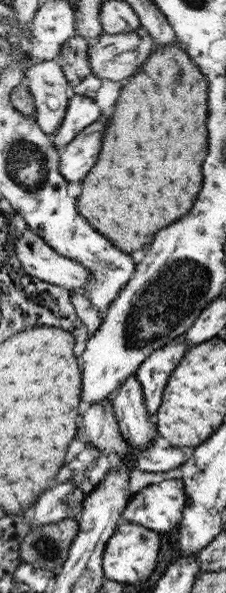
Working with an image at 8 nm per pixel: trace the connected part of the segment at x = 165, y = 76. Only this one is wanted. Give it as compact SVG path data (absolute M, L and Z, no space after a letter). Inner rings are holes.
M176 42L161 46L161 48L156 47L138 72L125 82L120 98L118 98L118 104L116 104L116 114L112 114L110 126L108 126L108 130L104 134L100 158L98 158L96 166L81 180L82 193L77 200L77 211L80 216L83 216L93 226L94 230L100 230L99 233L103 234L116 248L128 254L134 254L136 250L144 249L146 244L152 242L154 234L160 228L176 222L178 218L182 218L192 208L192 204L194 204L192 196L196 196L200 192L200 186L203 185L202 162L204 162L208 150L208 128L204 126L208 122L208 95L208 81L205 79L204 74L200 72L199 66L196 66L191 61L188 53L177 47Z

